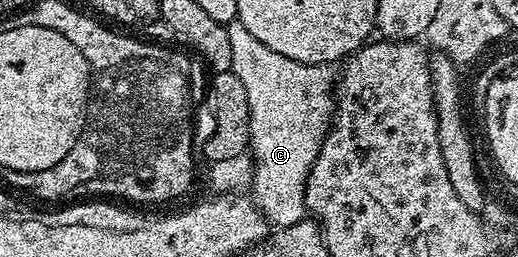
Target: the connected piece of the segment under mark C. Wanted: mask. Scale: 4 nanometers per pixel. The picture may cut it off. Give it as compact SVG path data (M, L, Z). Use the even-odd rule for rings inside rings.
M237 22L228 27L228 42L232 42L232 70L236 74L236 78L240 78L244 90L248 90L248 110L250 111L250 147L248 152L253 157L254 162L252 199L255 206L262 211L262 217L266 219L267 225L273 226L275 229L287 228L296 222L307 219L308 216L306 210L306 179L320 154L320 146L324 142L326 133L329 132L332 123L336 103L336 72L329 64L296 62L292 58L284 58L284 54L276 54L276 50L268 50L268 46L264 46L264 42L260 42L260 38L252 38L252 34L248 34L248 30L244 30L244 26Z

